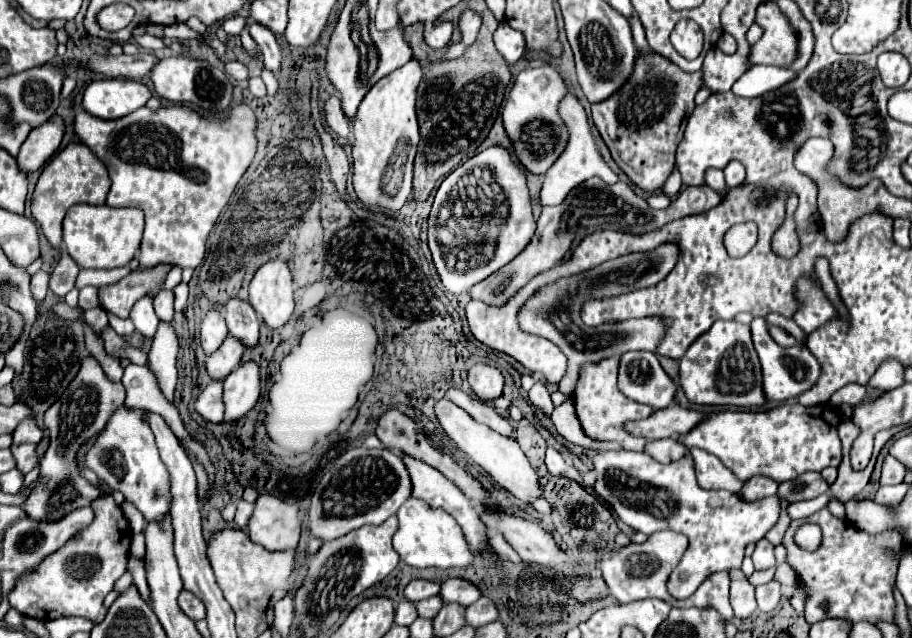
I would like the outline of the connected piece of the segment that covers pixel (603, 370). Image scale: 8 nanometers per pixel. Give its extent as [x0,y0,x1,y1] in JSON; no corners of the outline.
[574,356,652,450]

